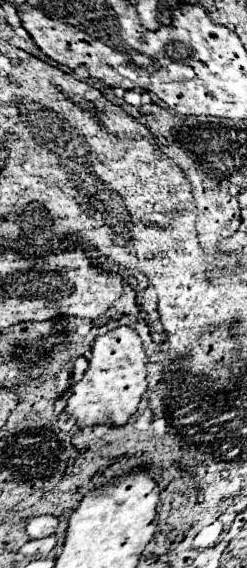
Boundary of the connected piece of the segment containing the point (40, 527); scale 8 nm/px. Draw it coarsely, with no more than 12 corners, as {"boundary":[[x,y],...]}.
{"boundary":[[42,515],[26,525],[30,539],[54,535],[58,519]]}

